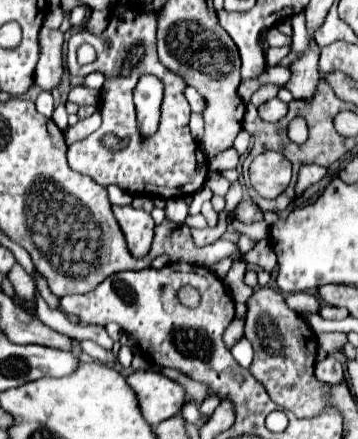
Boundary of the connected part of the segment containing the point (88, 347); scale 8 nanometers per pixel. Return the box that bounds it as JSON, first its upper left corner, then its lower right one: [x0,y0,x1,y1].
[80,341,114,363]

